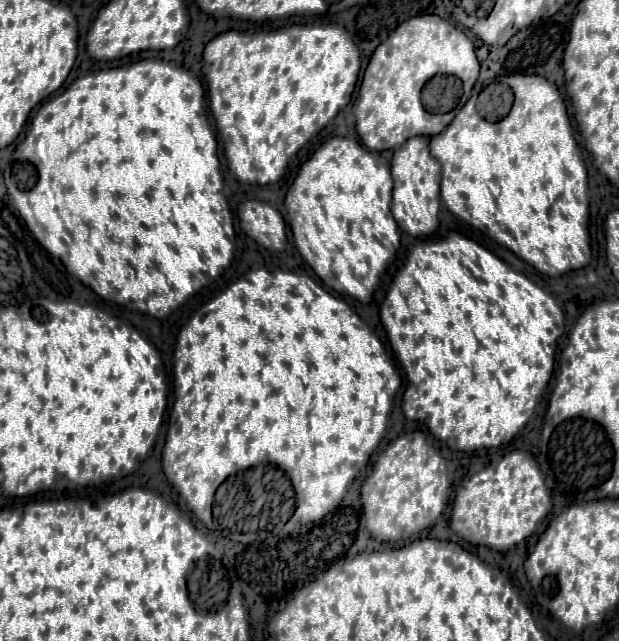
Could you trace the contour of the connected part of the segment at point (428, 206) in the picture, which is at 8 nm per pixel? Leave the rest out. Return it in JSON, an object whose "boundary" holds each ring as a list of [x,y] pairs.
{"boundary":[[[415,137],[415,139],[409,139],[401,149],[397,149],[393,155],[391,173],[393,173],[393,181],[395,181],[391,213],[397,221],[397,225],[413,237],[433,235],[439,229],[441,165],[429,153],[429,139],[427,137]]]}

